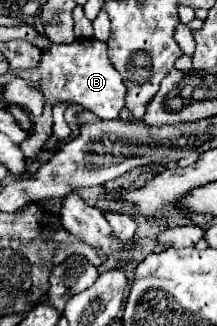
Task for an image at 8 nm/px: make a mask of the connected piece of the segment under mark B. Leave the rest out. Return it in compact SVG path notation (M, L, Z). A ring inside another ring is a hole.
M95 38L75 40L71 44L55 44L43 52L39 68L25 70L19 76L33 84L41 82L45 104L57 104L65 100L77 102L97 114L101 120L115 120L125 106L125 82L107 56L107 44Z

